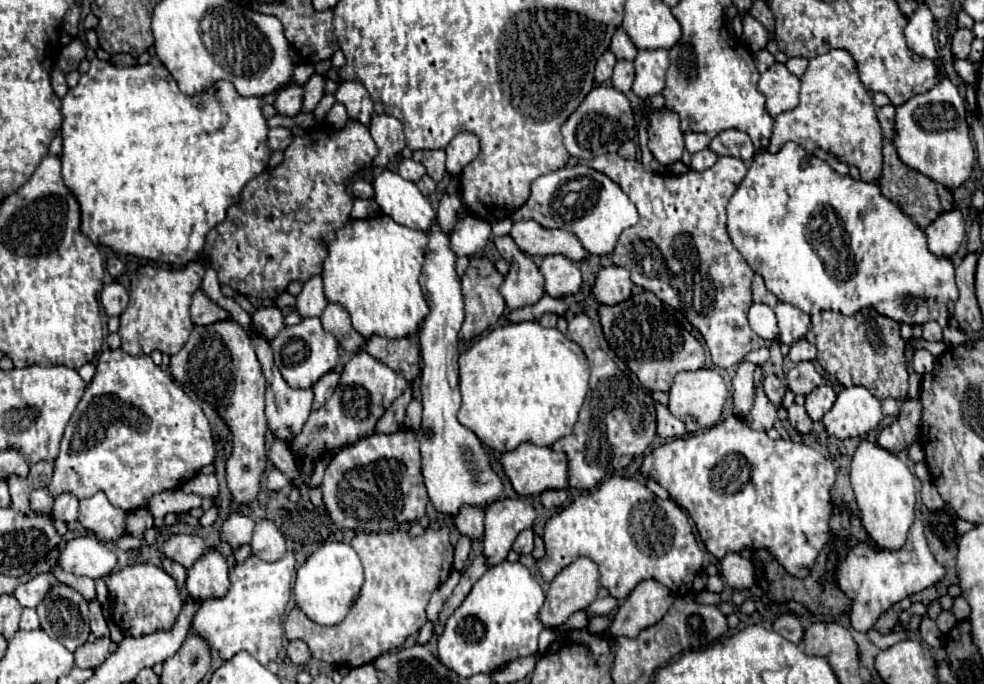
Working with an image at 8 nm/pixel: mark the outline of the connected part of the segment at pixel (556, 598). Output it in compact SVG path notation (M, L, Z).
M579 558L563 568L549 586L547 600L539 610L539 620L545 628L561 626L573 612L583 610L597 598L599 574L597 564L589 558Z

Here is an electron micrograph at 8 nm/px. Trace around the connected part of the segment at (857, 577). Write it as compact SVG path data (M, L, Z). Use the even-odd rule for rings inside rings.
M915 508L915 520L909 532L909 540L901 550L885 552L869 544L853 546L851 554L845 558L845 562L841 562L837 582L841 590L853 600L851 626L859 632L867 632L889 606L901 602L909 594L915 594L937 584L943 576L945 576L943 566L935 562L933 554L927 548L927 540L923 534L923 514L921 510Z

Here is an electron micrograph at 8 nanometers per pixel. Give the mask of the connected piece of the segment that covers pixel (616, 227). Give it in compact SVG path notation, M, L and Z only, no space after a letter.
M583 164L565 166L533 180L527 202L511 214L513 222L535 220L543 228L563 228L575 232L587 252L599 256L611 254L615 250L619 234L625 228L637 224L637 218L637 208L629 196L603 172L597 172Z

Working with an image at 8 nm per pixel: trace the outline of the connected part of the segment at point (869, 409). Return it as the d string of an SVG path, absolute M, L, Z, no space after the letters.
M851 386L837 394L833 408L821 418L825 432L833 438L865 438L883 420L881 400L863 386Z

